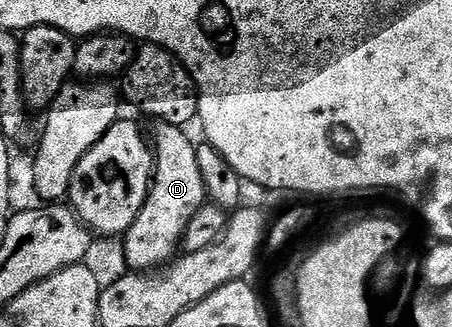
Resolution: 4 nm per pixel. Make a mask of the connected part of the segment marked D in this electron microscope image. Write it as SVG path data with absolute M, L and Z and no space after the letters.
M158 123L156 127L157 133L151 136L155 145L151 187L139 218L135 218L123 237L128 267L139 272L160 269L178 255L187 222L207 200L203 174L199 174L197 144L189 141L185 133L188 131L175 124Z

